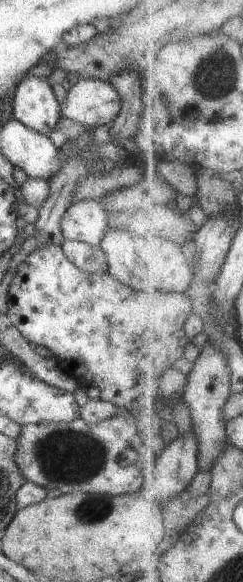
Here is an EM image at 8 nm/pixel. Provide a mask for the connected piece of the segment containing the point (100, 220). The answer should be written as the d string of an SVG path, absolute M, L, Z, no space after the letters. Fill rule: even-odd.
M86 199L71 203L62 215L63 238L96 246L107 231L108 212L100 200Z

